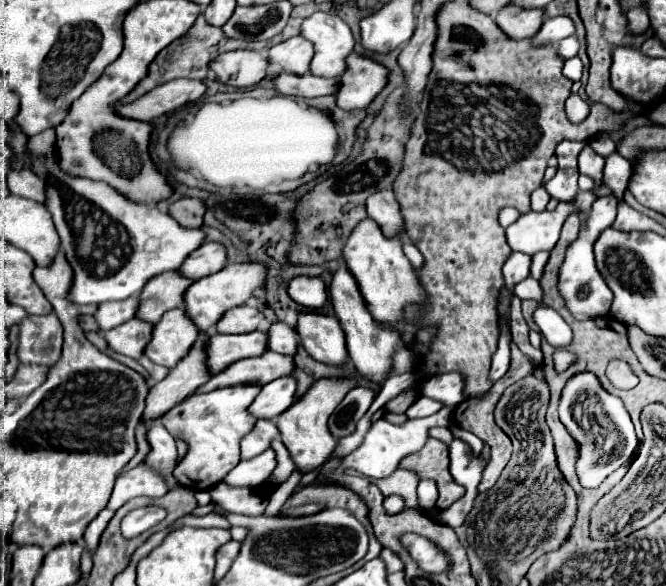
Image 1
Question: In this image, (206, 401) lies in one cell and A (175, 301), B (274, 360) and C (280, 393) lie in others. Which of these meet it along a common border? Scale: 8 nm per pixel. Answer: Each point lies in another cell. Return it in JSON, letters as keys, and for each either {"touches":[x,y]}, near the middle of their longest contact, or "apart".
{"A":"apart","B":{"touches":[242,384]},"C":{"touches":[251,404]}}

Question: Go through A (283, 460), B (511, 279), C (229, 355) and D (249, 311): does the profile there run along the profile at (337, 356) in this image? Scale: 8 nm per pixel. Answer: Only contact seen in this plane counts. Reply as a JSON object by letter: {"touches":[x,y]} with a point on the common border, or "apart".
{"A":"apart","B":"apart","C":"apart","D":"apart"}

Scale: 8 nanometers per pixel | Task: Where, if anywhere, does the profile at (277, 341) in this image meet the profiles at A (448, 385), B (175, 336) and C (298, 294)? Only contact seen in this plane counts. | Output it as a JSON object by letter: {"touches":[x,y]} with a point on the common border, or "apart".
{"A":"apart","B":"apart","C":"apart"}

